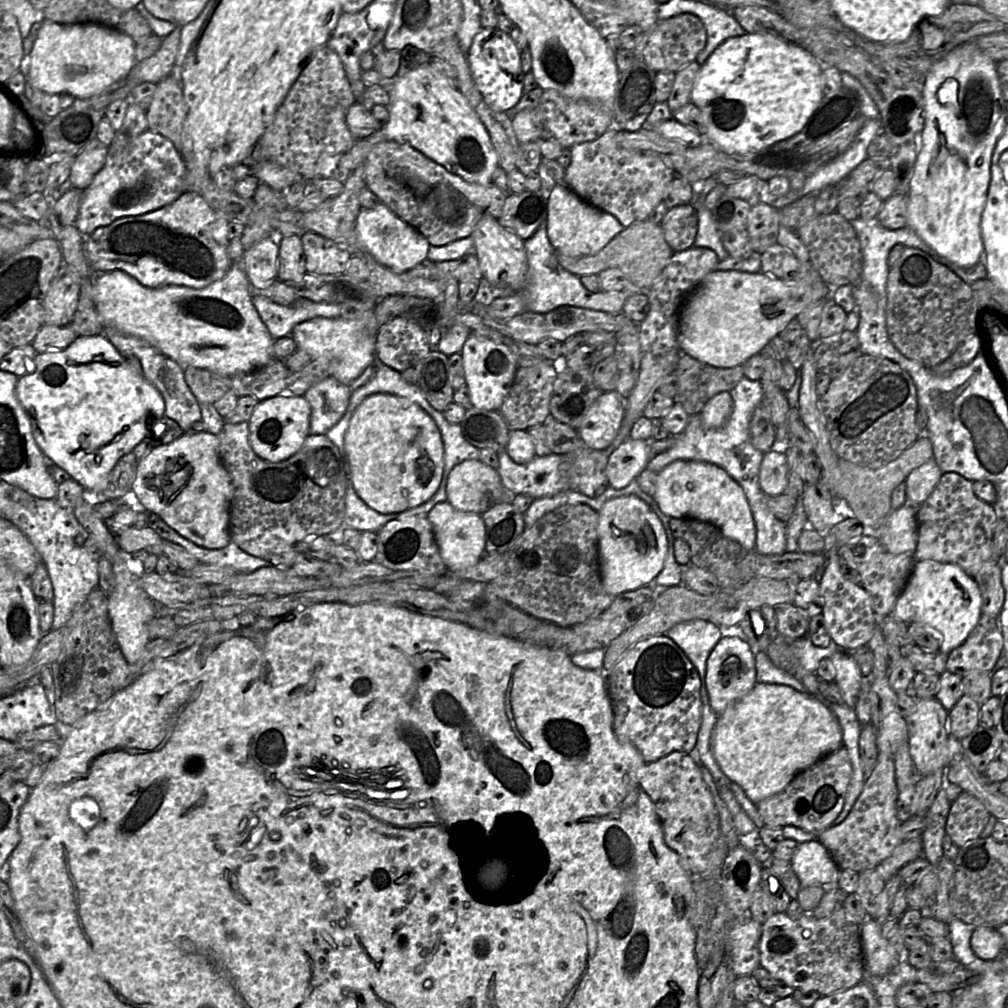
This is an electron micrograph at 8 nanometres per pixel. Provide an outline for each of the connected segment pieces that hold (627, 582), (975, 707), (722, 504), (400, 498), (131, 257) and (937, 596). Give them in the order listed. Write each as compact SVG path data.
M635 495L613 498L598 511L600 574L605 590L616 597L652 585L668 552L665 528L651 507Z
M964 695L948 711L949 734L960 741L980 724L980 707L971 697Z
M677 460L657 474L653 495L661 512L668 517L691 517L717 526L724 536L747 550L755 551L756 526L741 486L721 467L702 461Z
M377 393L355 410L345 433L348 474L357 495L381 514L417 507L439 488L444 446L432 417L418 404L399 396Z
M185 191L174 202L154 211L116 219L108 226L97 228L84 238L84 254L91 273L122 271L149 288L167 285L204 288L222 279L231 267L228 256L228 221L209 206L195 191Z
M932 560L916 561L909 579L889 614L906 623L920 623L941 637L940 650L950 653L970 635L982 614L978 584L960 566Z

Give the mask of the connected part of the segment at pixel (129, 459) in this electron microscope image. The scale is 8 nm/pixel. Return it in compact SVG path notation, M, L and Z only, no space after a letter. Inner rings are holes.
M132 452L122 456L110 473L105 487L102 490L91 491L96 493L96 503L109 499L122 500L124 496L131 493L138 462Z

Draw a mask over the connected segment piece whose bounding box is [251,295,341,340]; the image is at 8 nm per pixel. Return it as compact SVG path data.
M265 296L251 298L259 317L275 340L291 335L293 328L315 317L338 318L341 307L329 302L299 299L290 305L280 305Z

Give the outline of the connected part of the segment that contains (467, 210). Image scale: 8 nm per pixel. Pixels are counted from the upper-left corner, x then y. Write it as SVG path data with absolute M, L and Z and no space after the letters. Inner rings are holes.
M393 140L379 142L371 149L365 163L364 179L365 185L380 202L414 227L433 246L471 236L485 214L498 219L506 197L511 193L493 183L481 185L468 182L409 144Z

